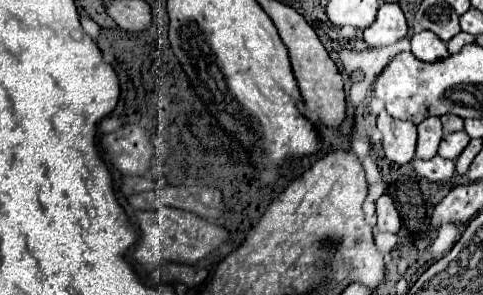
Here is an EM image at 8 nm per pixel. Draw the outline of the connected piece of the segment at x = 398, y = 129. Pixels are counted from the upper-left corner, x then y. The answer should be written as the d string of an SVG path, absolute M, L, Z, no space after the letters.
M381 111L377 117L377 129L383 135L383 153L393 163L409 163L415 157L417 125L411 121L401 121Z

